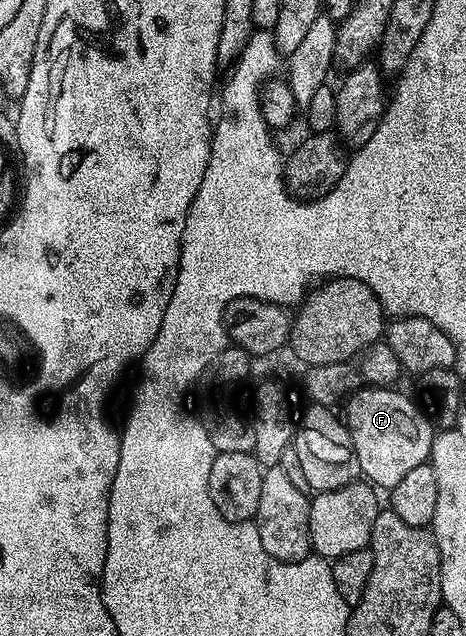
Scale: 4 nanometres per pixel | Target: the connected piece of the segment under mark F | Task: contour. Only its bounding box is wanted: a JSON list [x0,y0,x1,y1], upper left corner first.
[344,386,435,489]

